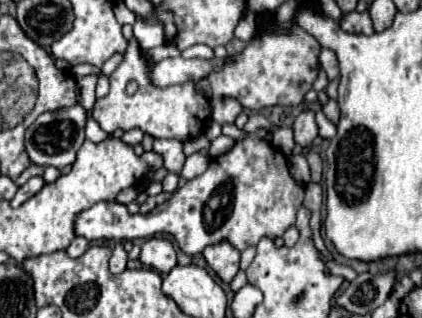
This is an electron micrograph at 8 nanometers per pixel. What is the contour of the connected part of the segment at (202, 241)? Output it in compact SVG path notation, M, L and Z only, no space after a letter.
M259 128L247 134L243 140L237 140L227 154L213 158L209 162L209 168L201 176L189 180L183 188L179 188L176 198L167 200L167 206L163 204L147 214L131 216L125 204L119 204L115 200L97 202L95 206L77 214L75 236L83 236L91 242L91 240L103 240L103 238L105 240L109 238L135 240L135 238L147 238L159 232L167 232L167 234L173 234L179 248L189 256L219 242L229 242L233 248L243 252L247 246L257 246L261 238L271 238L271 240L281 238L285 230L295 224L295 214L301 208L301 204L303 204L303 186L299 186L291 178L289 168L287 168L287 158L283 156L283 152L271 146L271 142L267 140L267 130Z

